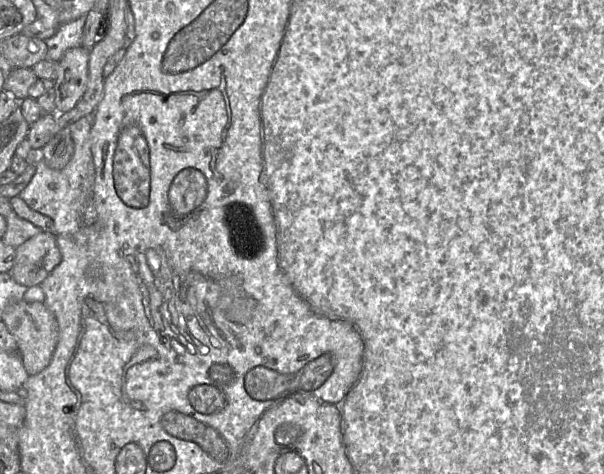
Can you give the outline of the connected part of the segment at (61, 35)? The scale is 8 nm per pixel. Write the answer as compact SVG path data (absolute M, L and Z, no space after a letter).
M82 16L64 23L52 37L46 39L47 54L45 60L58 62L68 49L82 46L85 22L86 16Z

